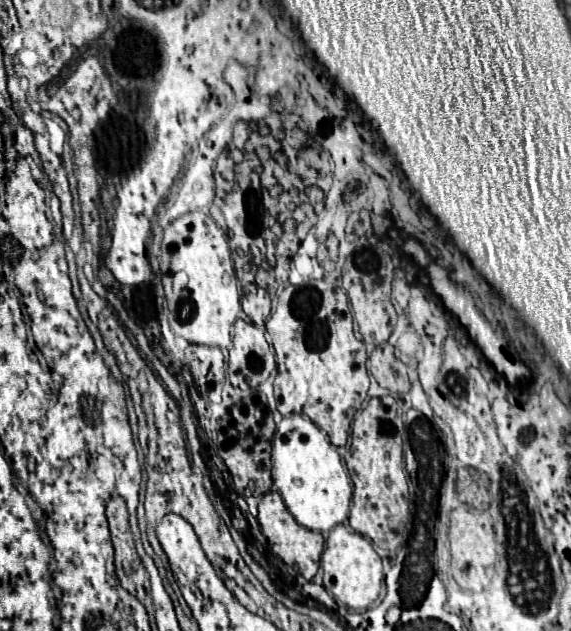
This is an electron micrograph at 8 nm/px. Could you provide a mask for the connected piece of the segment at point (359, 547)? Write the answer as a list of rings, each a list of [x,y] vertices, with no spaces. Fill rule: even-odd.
[[[337,525],[335,529],[331,529],[325,551],[321,555],[321,567],[323,587],[349,609],[367,609],[379,597],[379,589],[383,583],[381,559],[375,553],[373,545],[363,535],[349,531],[349,527]]]

